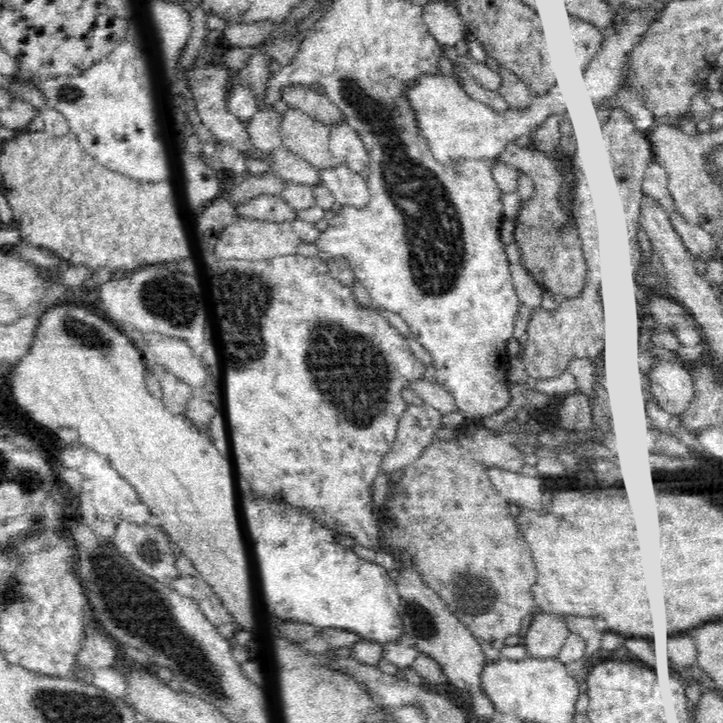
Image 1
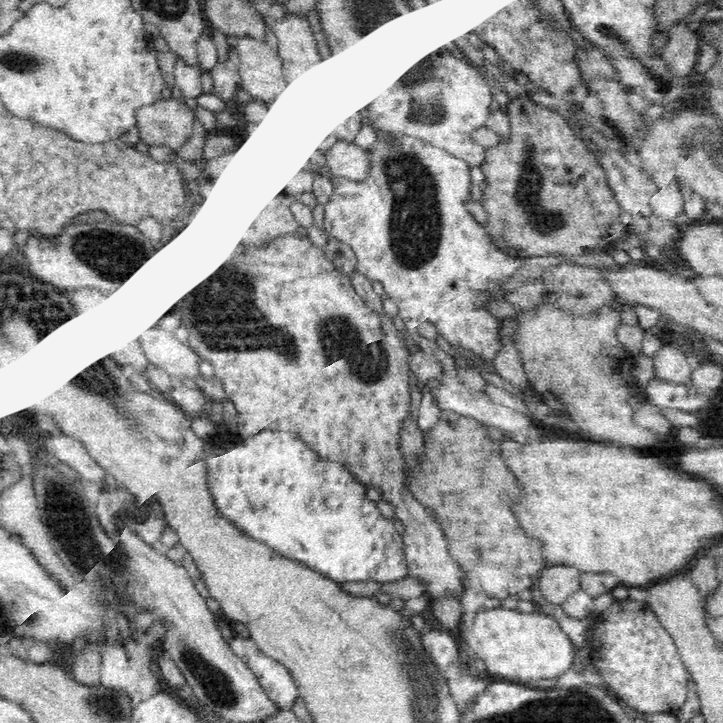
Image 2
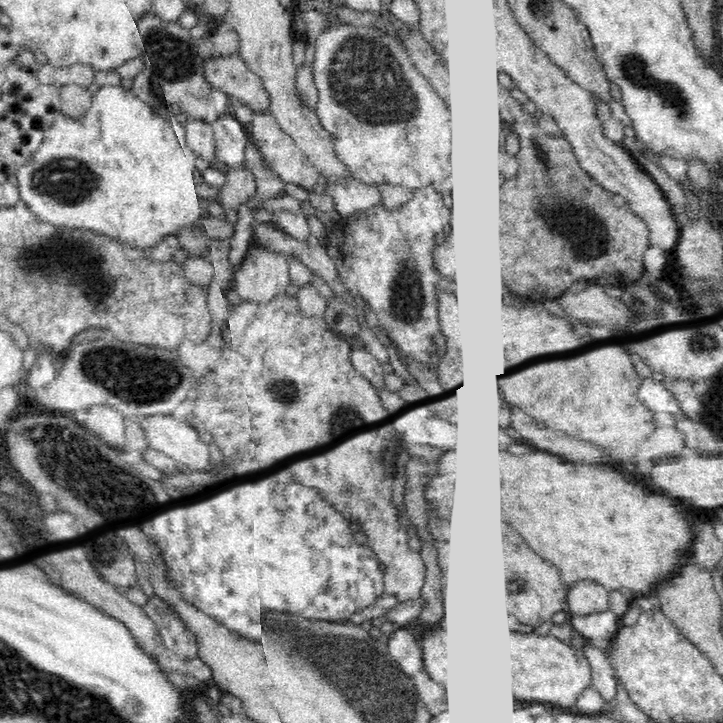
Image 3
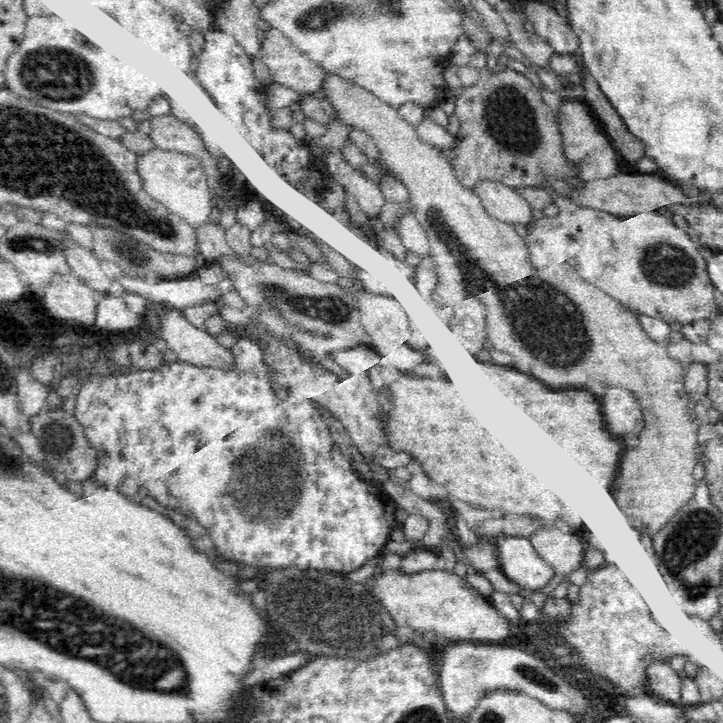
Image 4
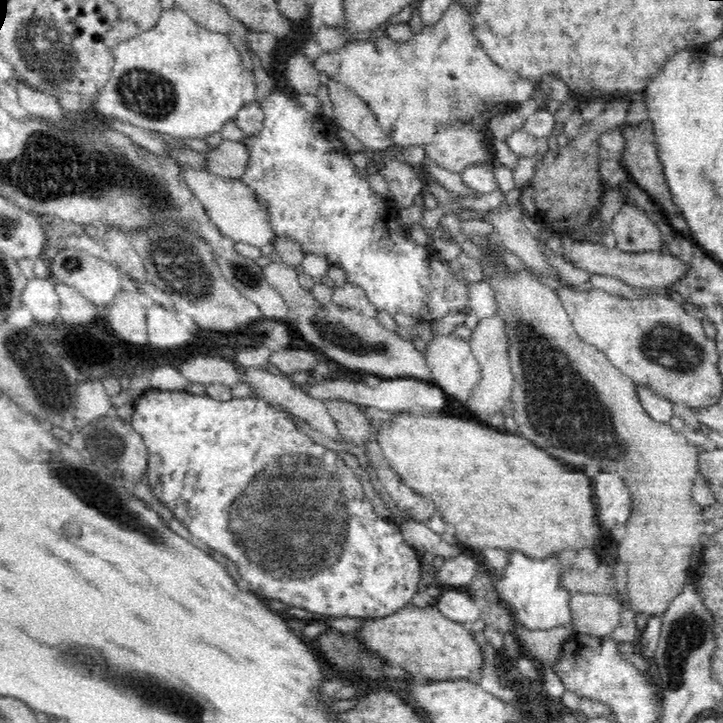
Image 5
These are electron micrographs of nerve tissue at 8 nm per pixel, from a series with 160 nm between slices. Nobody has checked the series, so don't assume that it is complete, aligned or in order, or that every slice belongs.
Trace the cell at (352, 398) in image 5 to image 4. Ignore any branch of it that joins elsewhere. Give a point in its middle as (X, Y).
(363, 362)

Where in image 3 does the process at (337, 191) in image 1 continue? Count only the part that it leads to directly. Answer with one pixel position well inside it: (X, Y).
(355, 195)

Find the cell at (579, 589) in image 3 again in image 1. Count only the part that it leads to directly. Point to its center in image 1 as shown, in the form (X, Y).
(548, 632)

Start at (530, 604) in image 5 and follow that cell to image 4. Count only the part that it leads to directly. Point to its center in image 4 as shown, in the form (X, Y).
(522, 564)

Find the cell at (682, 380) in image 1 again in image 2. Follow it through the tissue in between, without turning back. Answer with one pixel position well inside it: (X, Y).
(670, 365)

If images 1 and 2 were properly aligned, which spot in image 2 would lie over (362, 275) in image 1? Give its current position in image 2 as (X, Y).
(347, 243)

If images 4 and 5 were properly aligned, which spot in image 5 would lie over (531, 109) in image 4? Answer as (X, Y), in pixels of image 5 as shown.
(587, 176)

